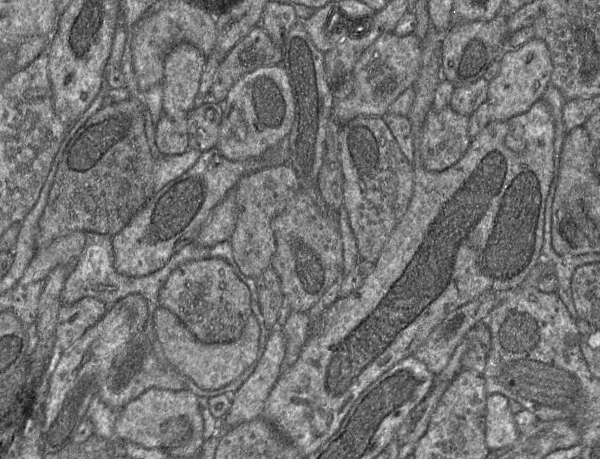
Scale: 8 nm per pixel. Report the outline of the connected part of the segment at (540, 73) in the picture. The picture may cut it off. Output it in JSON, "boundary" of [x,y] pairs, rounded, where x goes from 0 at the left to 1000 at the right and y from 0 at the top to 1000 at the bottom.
{"boundary":[[[890,81],[862,105],[845,102],[833,122],[832,159],[813,190],[817,261],[842,264],[880,242],[893,220],[903,216],[918,183],[920,155],[917,111],[907,87]]]}

